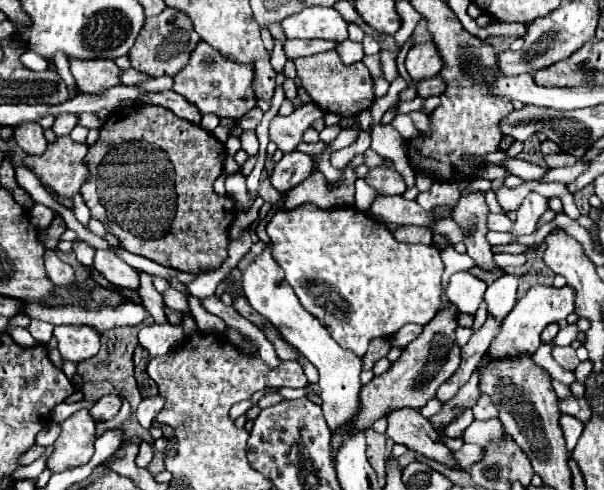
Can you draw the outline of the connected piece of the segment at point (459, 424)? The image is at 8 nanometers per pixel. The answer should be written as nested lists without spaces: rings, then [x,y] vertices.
[[[467,409],[463,414],[451,422],[443,431],[444,435],[450,438],[461,437],[463,431],[473,422],[474,417],[471,409]]]

